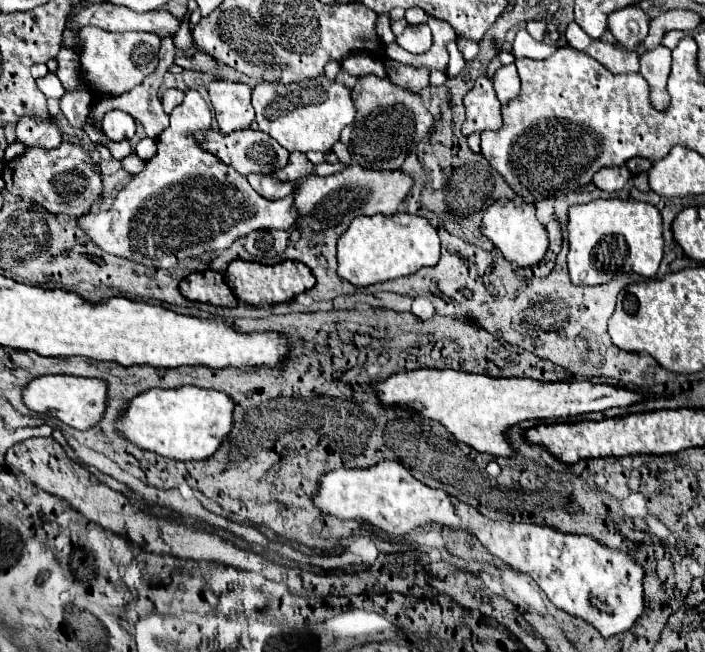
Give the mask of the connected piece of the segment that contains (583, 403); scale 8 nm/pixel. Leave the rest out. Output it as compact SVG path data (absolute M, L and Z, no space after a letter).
M418 368L398 372L374 384L382 406L418 408L418 414L440 422L458 442L472 446L476 452L492 456L512 456L512 448L502 434L506 428L532 418L576 416L586 412L600 412L612 406L630 406L640 402L644 394L612 386L594 386L590 382L554 382L540 384L530 378L490 378L486 374L458 372L450 368Z

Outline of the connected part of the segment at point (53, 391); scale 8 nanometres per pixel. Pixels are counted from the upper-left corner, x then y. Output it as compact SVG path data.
M46 374L34 378L30 384L26 384L26 388L22 388L22 400L32 412L50 414L76 430L88 430L102 418L106 406L106 382L100 378Z

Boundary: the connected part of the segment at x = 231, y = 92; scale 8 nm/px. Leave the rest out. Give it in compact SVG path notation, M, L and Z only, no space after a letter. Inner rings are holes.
M218 80L208 86L214 114L222 134L248 128L254 122L254 108L250 102L250 86L230 80Z

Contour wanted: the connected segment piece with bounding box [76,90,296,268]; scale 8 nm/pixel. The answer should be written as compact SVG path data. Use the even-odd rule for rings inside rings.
M186 90L184 102L178 104L178 106L172 110L172 114L170 114L170 126L168 126L168 128L158 136L158 140L156 140L156 144L158 144L156 156L146 162L146 168L144 168L140 174L132 176L132 180L126 184L126 188L122 188L122 192L116 196L116 200L114 200L114 204L112 204L112 208L110 208L108 212L88 212L88 214L76 218L76 224L80 226L80 230L82 230L84 234L88 234L88 236L92 238L92 242L94 242L98 248L106 250L108 254L120 256L120 258L128 258L128 260L138 262L138 264L144 264L144 266L156 266L156 268L174 268L174 266L176 266L180 260L184 260L184 258L198 258L198 256L202 256L202 254L206 254L206 252L224 250L224 248L228 248L234 240L238 240L238 238L242 238L242 236L246 236L246 234L250 234L250 232L254 232L254 230L264 230L264 228L290 230L290 228L294 226L294 220L296 220L296 210L294 210L294 206L292 206L292 196L286 196L286 198L280 198L280 200L266 200L266 198L262 198L262 196L248 184L246 176L234 172L234 168L230 168L230 164L222 164L222 160L218 160L218 156L214 156L212 152L206 152L206 150L200 146L200 142L198 142L198 138L196 138L194 134L196 134L196 132L206 132L206 130L210 130L210 128L212 128L212 110L210 110L210 106L206 104L206 100L204 100L196 90Z

